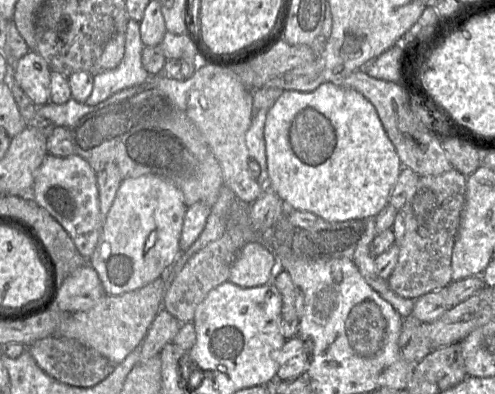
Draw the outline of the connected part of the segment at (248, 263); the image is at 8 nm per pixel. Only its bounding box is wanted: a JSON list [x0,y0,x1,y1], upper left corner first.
[229,242,277,287]

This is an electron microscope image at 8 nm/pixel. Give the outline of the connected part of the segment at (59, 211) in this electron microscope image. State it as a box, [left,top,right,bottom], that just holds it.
[33,153,103,263]

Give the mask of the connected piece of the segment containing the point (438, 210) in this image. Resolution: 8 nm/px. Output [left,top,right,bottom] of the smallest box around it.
[387,168,467,299]

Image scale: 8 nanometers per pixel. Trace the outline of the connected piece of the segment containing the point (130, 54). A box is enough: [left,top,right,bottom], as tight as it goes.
[85,19,152,105]

